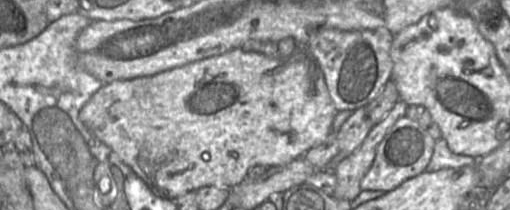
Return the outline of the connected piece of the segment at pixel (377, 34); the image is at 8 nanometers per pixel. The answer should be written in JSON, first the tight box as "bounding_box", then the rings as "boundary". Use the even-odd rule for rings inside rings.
{"bounding_box":[306,28,393,111],"boundary":[[[321,28],[311,33],[306,50],[315,58],[337,111],[355,111],[373,101],[391,78],[393,36],[385,28],[343,31]]]}

